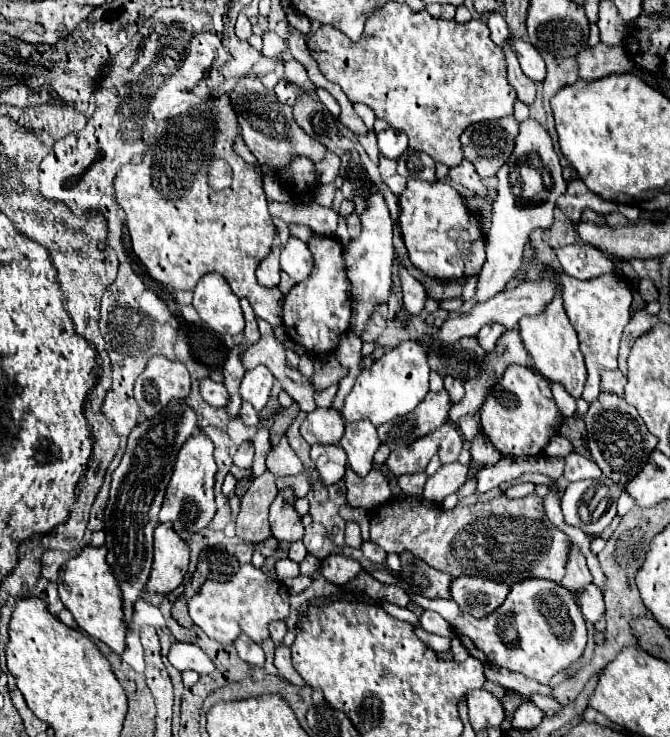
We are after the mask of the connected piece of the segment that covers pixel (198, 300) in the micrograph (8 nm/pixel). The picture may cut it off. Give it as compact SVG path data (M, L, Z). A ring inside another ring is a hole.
M206 274L198 280L192 306L218 334L240 334L244 330L244 316L238 296L234 296L220 274Z

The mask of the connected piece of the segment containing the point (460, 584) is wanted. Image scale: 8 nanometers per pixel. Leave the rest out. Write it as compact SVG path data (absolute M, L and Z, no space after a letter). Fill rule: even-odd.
M460 576L450 586L452 600L460 606L462 612L472 614L474 618L492 614L506 600L508 592L510 586L504 582L474 576Z

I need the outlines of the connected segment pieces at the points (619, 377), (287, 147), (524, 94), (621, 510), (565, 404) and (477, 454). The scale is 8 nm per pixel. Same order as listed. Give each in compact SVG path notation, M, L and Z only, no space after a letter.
M604 370L602 374L602 390L606 392L614 392L614 394L624 394L624 386L626 386L626 376L620 370Z
M244 76L236 82L236 86L230 90L230 102L238 116L240 134L250 148L250 152L258 158L264 174L276 174L278 166L286 166L294 154L302 154L308 158L324 158L326 148L310 138L292 118L292 108L278 102L276 94L256 78L256 76Z
M510 46L504 48L506 52L506 60L508 60L508 80L512 84L512 88L516 90L518 94L518 100L522 100L524 104L532 104L534 98L536 98L536 86L530 78L524 76L524 72L520 70L520 64L518 64L518 58L516 54L510 50Z
M622 491L617 502L617 515L623 516L636 506L635 500L625 491Z
M552 384L552 394L554 394L556 406L558 406L562 418L574 416L574 410L576 410L576 398L572 398L572 396L564 390L564 386L560 386L560 384Z
M482 434L470 442L470 456L472 456L472 466L480 468L496 464L500 460L500 453Z

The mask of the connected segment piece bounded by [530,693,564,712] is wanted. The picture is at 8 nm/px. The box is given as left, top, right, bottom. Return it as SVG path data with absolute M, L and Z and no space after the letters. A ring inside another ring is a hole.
M534 693L530 696L530 699L544 712L548 710L553 710L554 712L560 712L560 710L564 709L564 706L558 704L556 700L553 700L549 697L539 695Z

